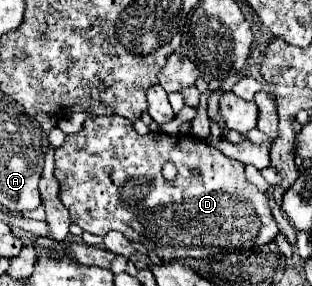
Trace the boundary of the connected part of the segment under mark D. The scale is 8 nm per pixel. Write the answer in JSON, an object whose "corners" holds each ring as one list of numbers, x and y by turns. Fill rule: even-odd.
{"corners":[[94,116,94,118,88,118,84,122,84,128,76,134,68,134,64,144,60,148,56,148,56,170,54,170,54,176,58,178,60,182,60,200,62,204,68,208,70,212,70,218,72,222,76,222,84,232,92,232,92,234,98,234,98,236,106,236,110,230,118,230,122,232,130,242,140,242,144,244,148,250,154,250,158,254,158,258,166,260,166,262,172,262,172,260,184,260,184,258,208,258,212,254,218,254,218,252,234,252,234,250,246,250,246,248,254,248,254,246,262,246,262,244,268,244,274,240,276,232,278,232,278,226,270,214,270,206,268,206,268,198,264,196,264,192,260,192,254,184,248,184,246,178,244,178,244,164,238,162,238,160,232,160,228,156,224,156,218,148,210,146,206,140,198,138,198,136,192,136,192,134,164,134,164,132,150,132,146,136,140,136,134,128,132,128,132,122,130,120,124,120,122,116],[166,162,172,162,178,170,176,178,174,180,166,180,162,176,162,166],[196,168,200,170,200,176,194,178,190,176,190,170]]}

